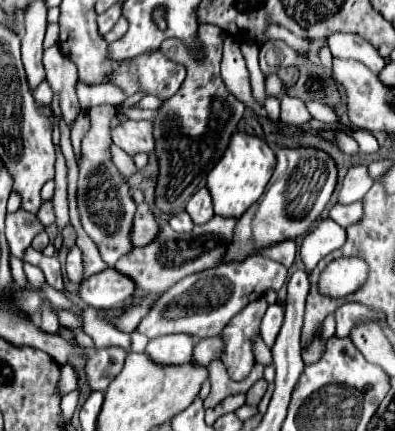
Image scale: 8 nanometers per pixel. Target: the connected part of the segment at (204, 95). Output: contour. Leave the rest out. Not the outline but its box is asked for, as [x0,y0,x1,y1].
[153,24,243,213]

